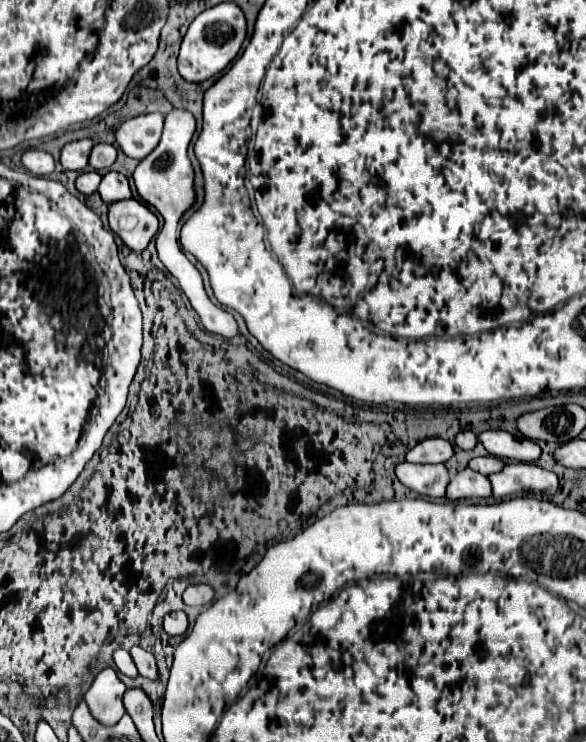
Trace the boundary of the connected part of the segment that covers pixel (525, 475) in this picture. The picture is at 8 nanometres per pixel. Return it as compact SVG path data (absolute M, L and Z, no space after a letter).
M510 463L502 471L488 477L496 499L518 495L518 493L546 493L554 495L558 491L558 477L532 463Z

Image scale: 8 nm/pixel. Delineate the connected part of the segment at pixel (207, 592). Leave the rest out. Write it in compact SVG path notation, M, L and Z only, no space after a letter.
M190 585L190 587L184 591L184 595L182 595L184 603L190 605L190 607L206 605L206 603L212 601L212 597L214 597L214 591L212 591L212 587L208 587L208 585Z

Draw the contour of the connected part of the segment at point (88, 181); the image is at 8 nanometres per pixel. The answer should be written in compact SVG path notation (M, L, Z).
M84 171L78 179L76 179L76 189L80 191L80 193L84 193L84 195L92 195L92 193L96 193L96 189L98 189L98 185L100 185L100 173L96 173L96 171Z

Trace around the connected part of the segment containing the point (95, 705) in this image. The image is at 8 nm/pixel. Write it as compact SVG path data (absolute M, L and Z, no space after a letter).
M106 667L92 681L90 689L84 693L84 699L92 711L92 715L106 725L114 725L124 715L122 695L126 685L118 679L116 671Z

